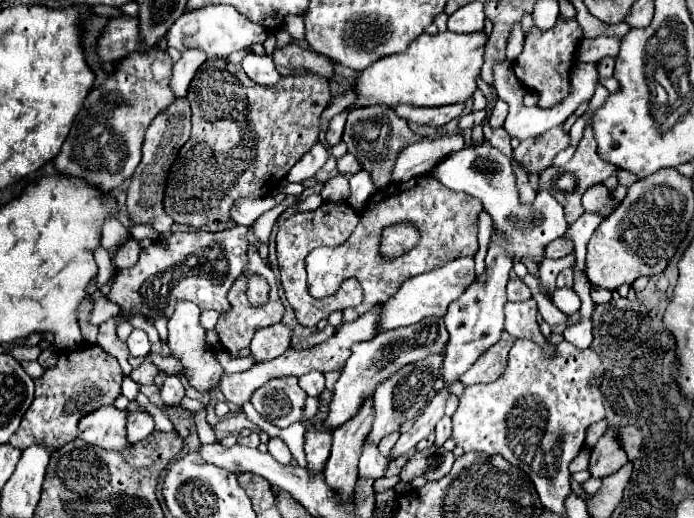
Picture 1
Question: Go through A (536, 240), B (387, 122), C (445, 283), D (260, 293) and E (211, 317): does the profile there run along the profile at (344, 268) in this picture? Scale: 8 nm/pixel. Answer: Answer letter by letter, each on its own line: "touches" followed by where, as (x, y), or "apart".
A: touches (456, 189)
B: touches (384, 187)
C: touches (425, 272)
D: apart
E: apart

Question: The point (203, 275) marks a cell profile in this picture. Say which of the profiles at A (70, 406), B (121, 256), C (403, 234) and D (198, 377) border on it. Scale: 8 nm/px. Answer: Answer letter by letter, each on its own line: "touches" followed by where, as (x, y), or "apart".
A: touches (114, 357)
B: touches (132, 265)
C: apart
D: touches (183, 300)

